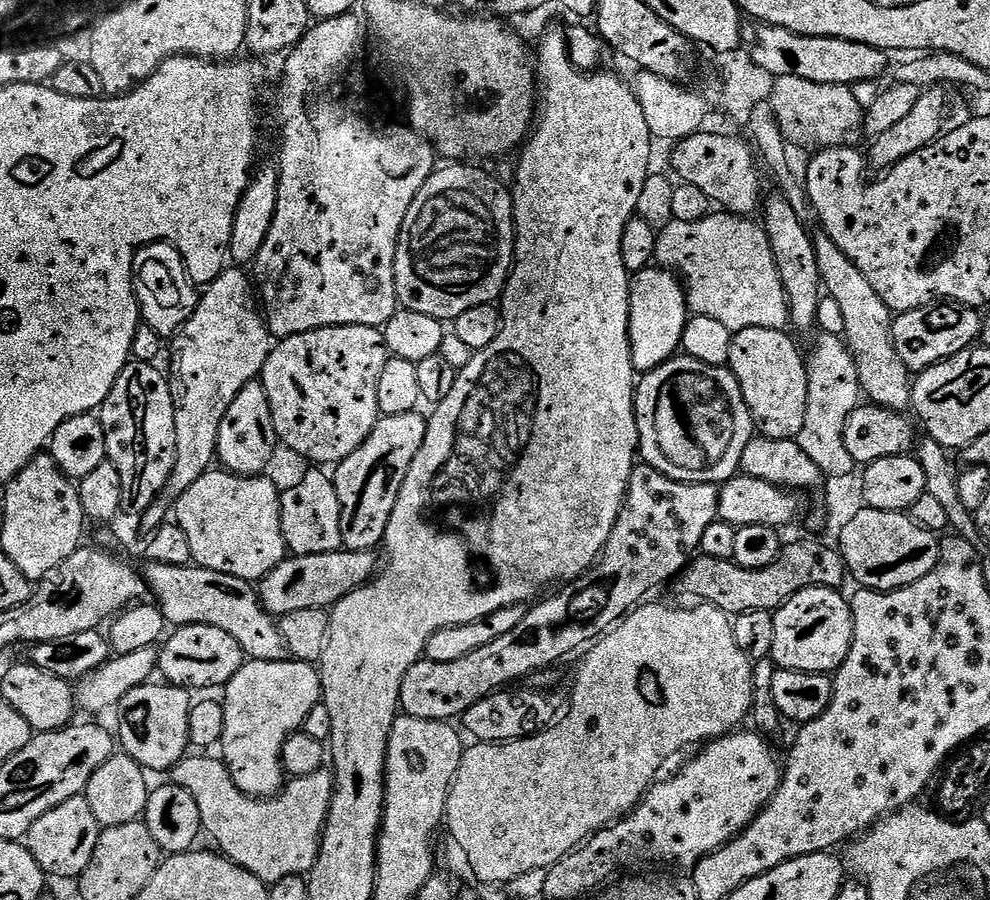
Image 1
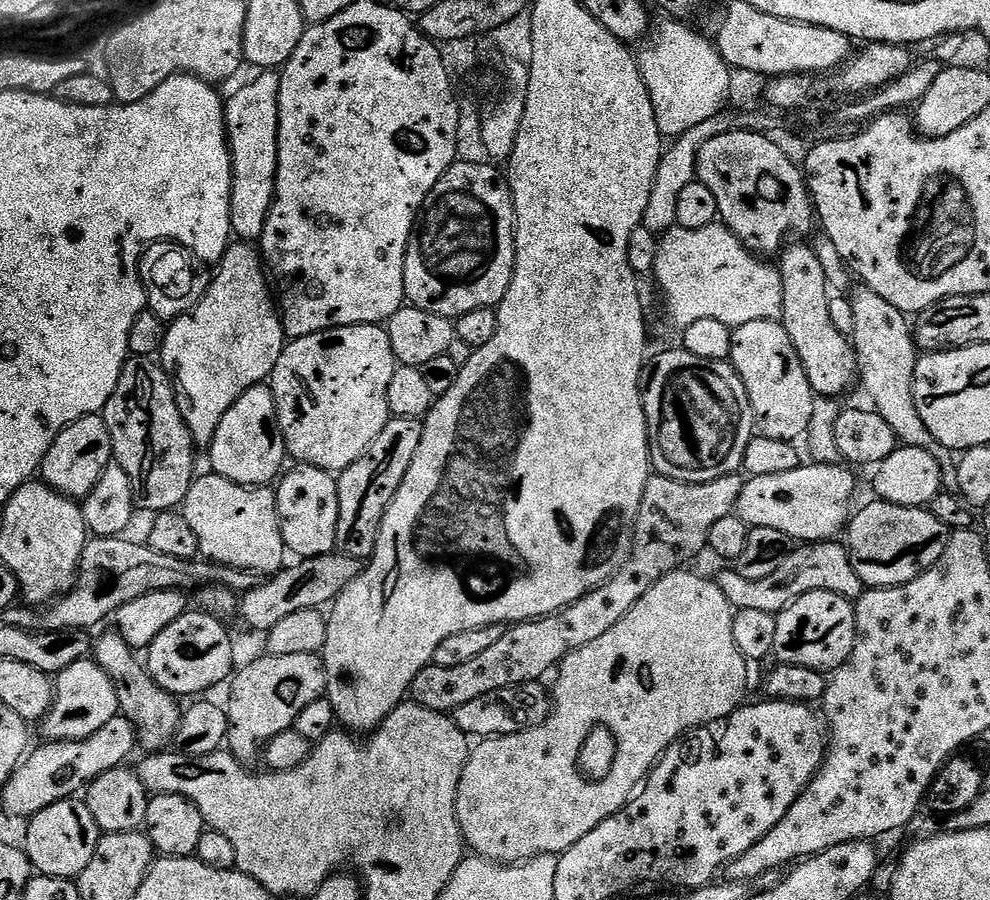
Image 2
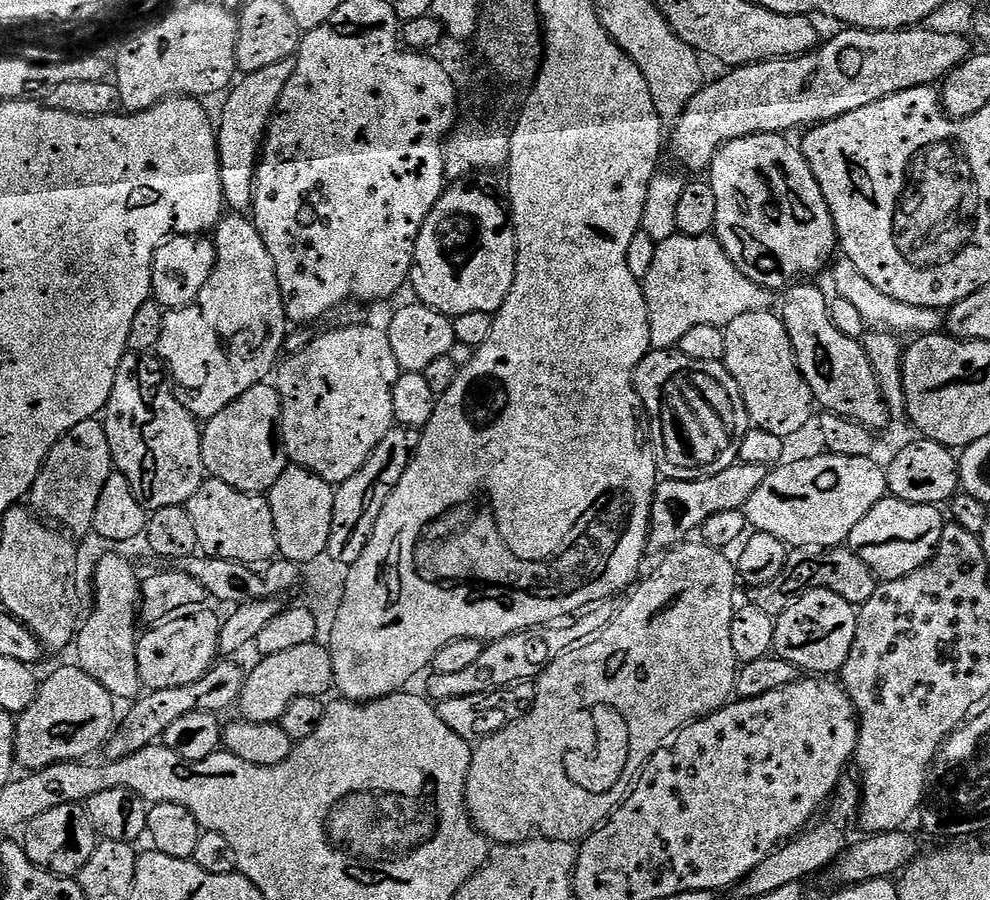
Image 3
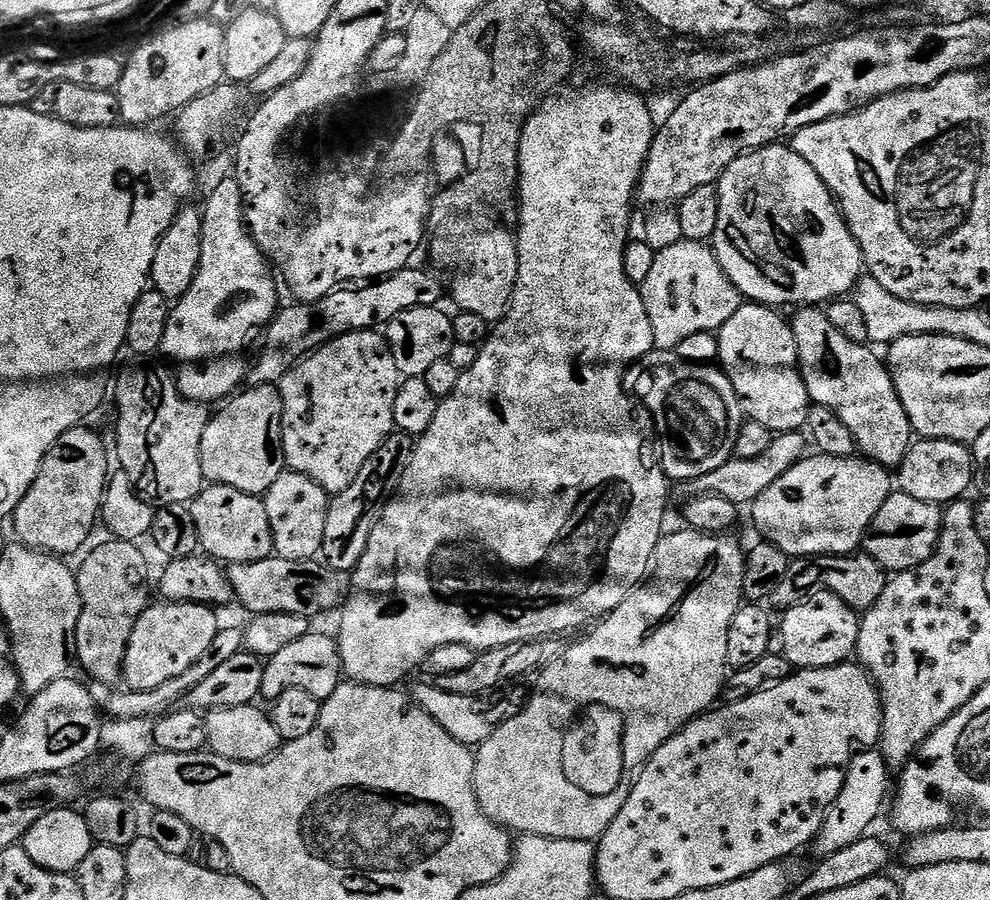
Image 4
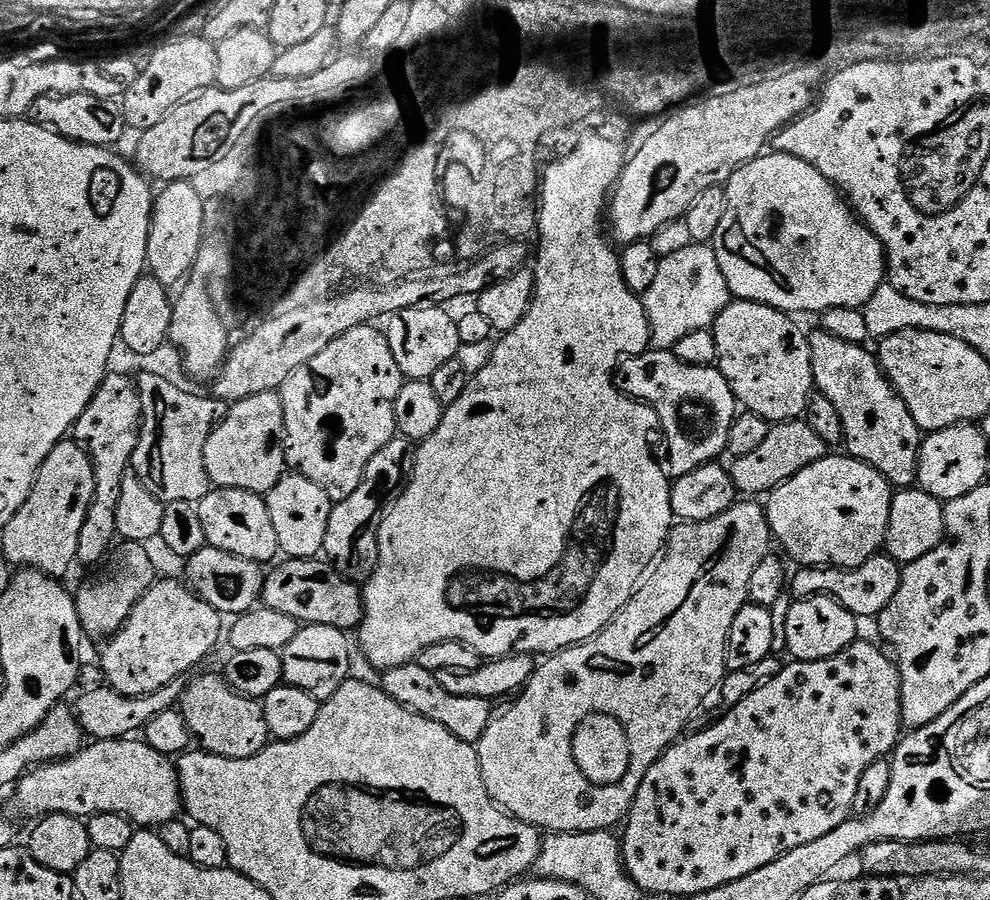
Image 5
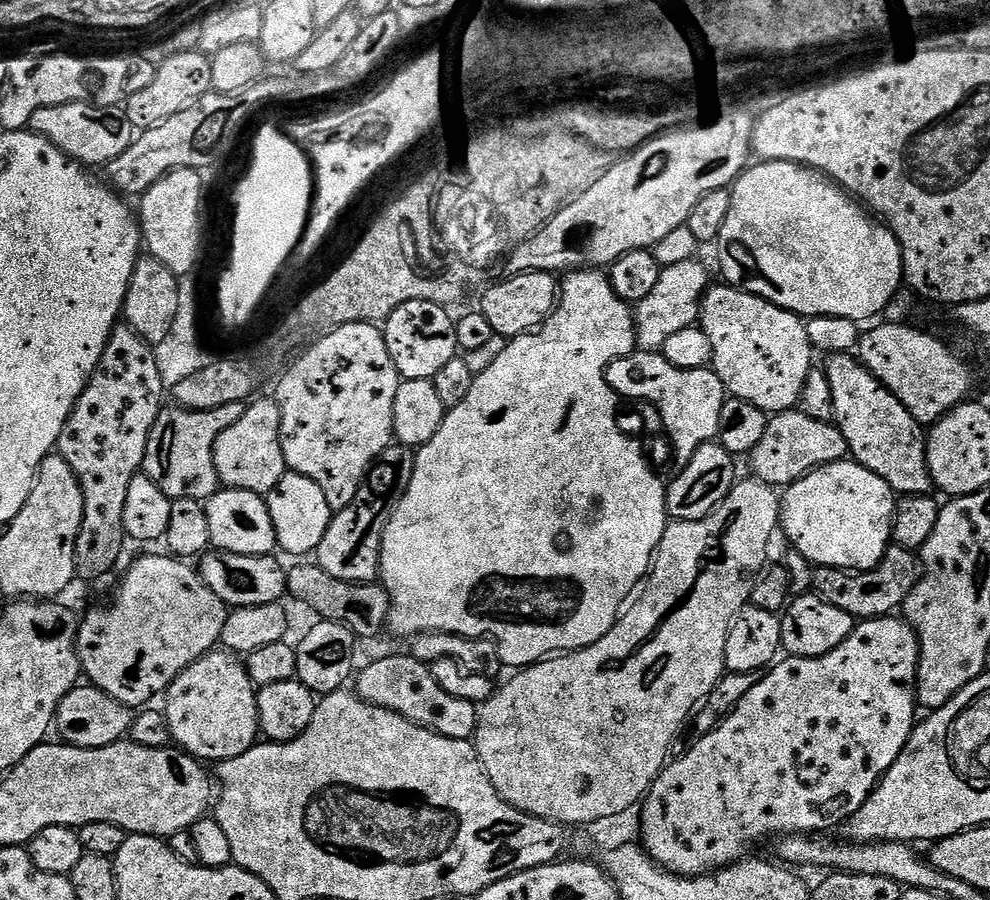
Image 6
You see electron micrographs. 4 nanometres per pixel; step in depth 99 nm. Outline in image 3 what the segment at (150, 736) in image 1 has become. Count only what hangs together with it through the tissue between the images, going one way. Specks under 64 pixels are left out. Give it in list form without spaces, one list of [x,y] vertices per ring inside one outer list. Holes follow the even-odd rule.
[[[106,554],[98,562],[94,574],[94,596],[95,608],[90,616],[85,617],[77,631],[74,642],[74,649],[78,660],[77,667],[80,667],[84,673],[90,674],[95,681],[98,681],[112,698],[137,699],[142,692],[140,675],[138,674],[137,646],[138,631],[138,611],[140,600],[141,579],[136,574],[133,566],[122,556],[118,554]]]

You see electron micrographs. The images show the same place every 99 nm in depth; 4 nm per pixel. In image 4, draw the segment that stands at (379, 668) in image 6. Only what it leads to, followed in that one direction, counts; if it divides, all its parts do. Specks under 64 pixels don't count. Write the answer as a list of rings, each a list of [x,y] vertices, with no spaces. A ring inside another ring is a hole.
[[[424,683],[428,684],[420,684],[416,689],[411,689],[410,695],[416,705],[426,710],[426,714],[430,714],[430,718],[434,718],[434,722],[438,722],[438,726],[442,726],[442,730],[450,734],[450,738],[458,738],[458,742],[469,746],[479,746],[486,742],[486,738],[494,734],[498,725],[507,722],[511,716],[518,715],[526,703],[526,688],[524,692],[520,684],[509,683],[507,686],[494,688],[491,692],[484,692],[481,696],[463,696],[444,692],[435,683]]]

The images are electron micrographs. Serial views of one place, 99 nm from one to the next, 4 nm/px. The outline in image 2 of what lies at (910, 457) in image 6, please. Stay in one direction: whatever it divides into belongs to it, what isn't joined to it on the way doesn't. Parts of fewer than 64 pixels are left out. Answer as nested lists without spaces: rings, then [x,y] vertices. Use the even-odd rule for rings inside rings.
[[[811,243],[797,244],[800,244],[797,248],[785,247],[778,256],[782,278],[780,320],[786,334],[790,334],[790,342],[794,342],[794,350],[806,370],[813,393],[820,398],[836,398],[857,379],[856,354],[849,337],[843,336],[830,318],[830,289],[822,265],[818,263],[818,254],[814,254]]]

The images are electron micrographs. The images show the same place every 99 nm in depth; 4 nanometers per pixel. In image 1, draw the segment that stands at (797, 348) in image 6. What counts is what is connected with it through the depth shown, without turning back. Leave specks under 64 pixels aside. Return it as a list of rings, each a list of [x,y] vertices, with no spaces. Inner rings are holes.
[[[747,328],[735,333],[730,346],[730,358],[727,367],[738,378],[742,398],[746,398],[746,406],[752,415],[755,431],[762,436],[779,440],[795,440],[802,430],[802,422],[806,422],[806,394],[808,393],[808,364],[806,356],[796,349],[794,341],[788,337],[787,331],[778,328]]]

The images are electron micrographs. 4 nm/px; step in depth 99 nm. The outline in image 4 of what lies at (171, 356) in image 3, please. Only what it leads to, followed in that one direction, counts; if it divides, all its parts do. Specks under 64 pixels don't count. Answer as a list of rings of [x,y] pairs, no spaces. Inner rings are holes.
[[[235,178],[220,180],[213,186],[208,201],[202,204],[202,258],[198,274],[190,282],[190,290],[171,305],[160,347],[169,361],[180,363],[174,368],[180,395],[205,406],[212,406],[215,400],[227,401],[245,383],[250,364],[240,355],[248,339],[256,331],[267,329],[278,311],[277,277],[248,231],[244,209],[244,195]]]

